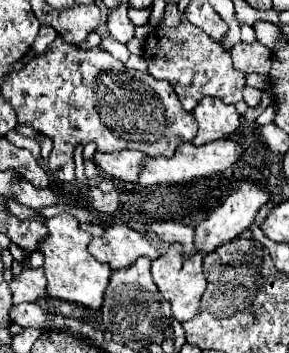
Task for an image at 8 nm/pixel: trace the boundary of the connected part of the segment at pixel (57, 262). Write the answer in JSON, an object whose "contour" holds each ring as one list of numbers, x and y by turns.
{"contour":[[68,213,48,219,46,225,48,225,50,233,48,233,48,239,44,239,44,243,40,245,40,251,44,253,48,295,56,297,56,299,78,303,78,305,86,307,88,311,98,313,102,307,102,301,104,301,104,291,108,287,112,269,106,263,100,263,92,255,88,255,88,243,92,239,92,235,84,233,78,227,78,221]]}

